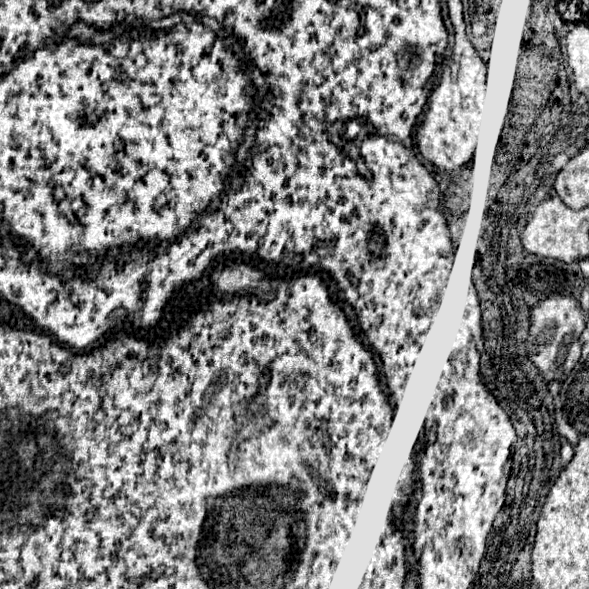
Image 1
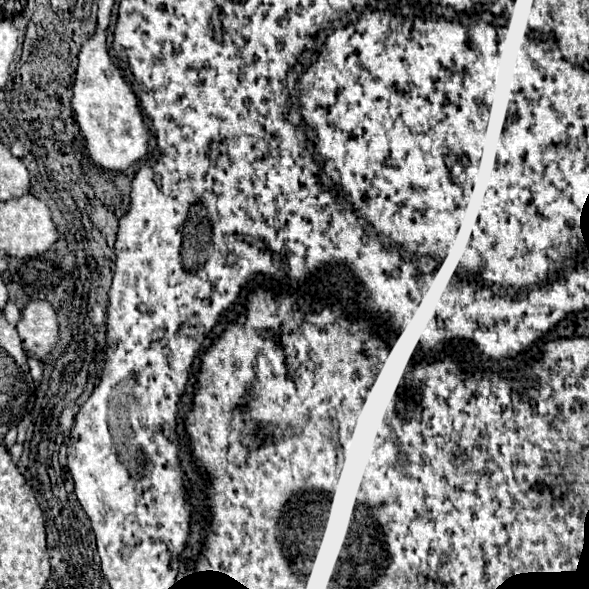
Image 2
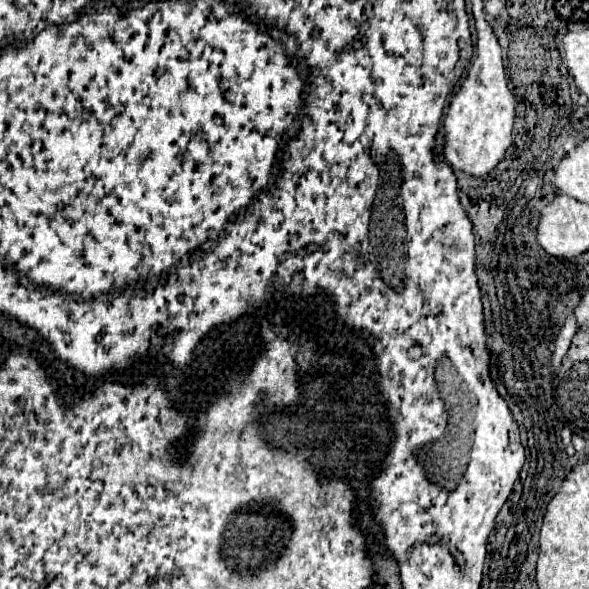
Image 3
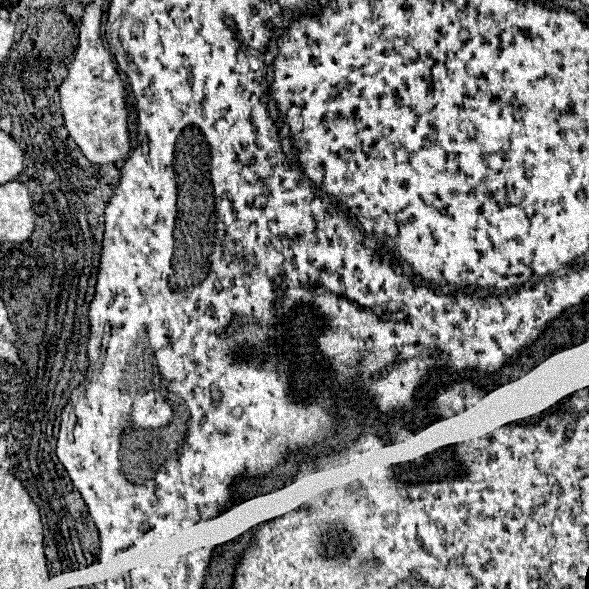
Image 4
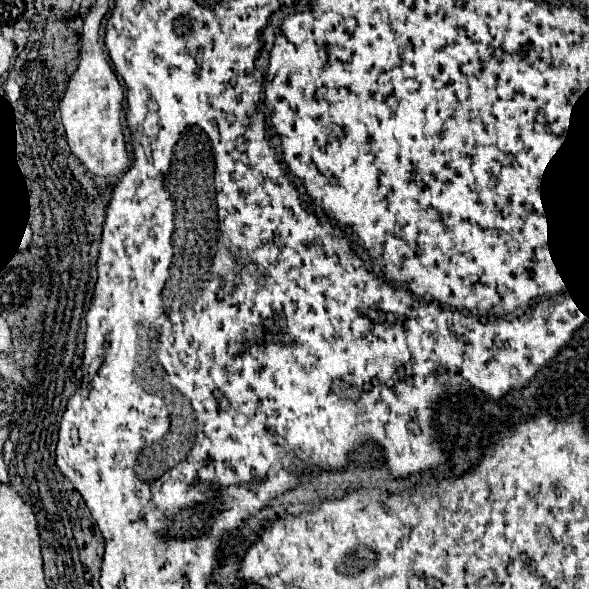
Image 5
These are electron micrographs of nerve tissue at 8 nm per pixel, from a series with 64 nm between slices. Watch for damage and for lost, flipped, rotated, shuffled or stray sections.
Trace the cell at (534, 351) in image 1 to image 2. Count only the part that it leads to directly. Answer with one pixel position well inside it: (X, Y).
(37, 327)

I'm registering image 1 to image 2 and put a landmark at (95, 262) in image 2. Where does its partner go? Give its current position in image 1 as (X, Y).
(495, 265)

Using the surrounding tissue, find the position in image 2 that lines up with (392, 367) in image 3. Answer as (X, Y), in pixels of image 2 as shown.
(188, 364)

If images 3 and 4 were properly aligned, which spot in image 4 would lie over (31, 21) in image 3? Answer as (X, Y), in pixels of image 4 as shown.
(551, 7)

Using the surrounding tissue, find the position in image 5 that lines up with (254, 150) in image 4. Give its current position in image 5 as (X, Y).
(258, 159)

